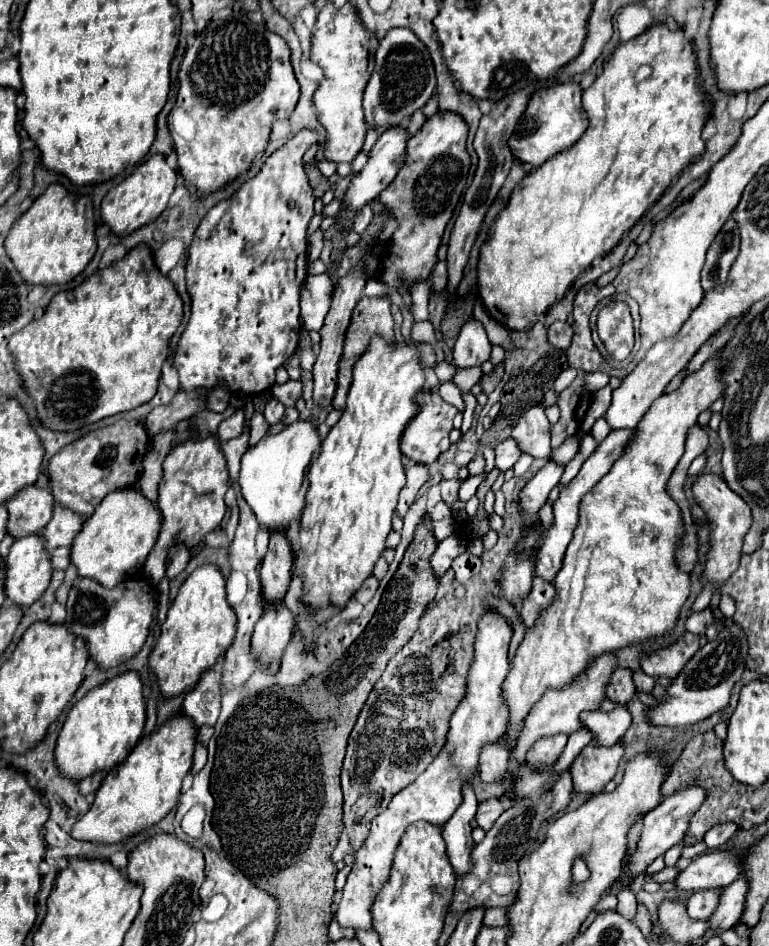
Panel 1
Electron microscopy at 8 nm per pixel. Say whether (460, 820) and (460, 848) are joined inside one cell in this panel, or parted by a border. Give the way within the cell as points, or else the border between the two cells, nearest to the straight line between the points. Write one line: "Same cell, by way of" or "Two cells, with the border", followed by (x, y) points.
Same cell, by way of (457, 834)

